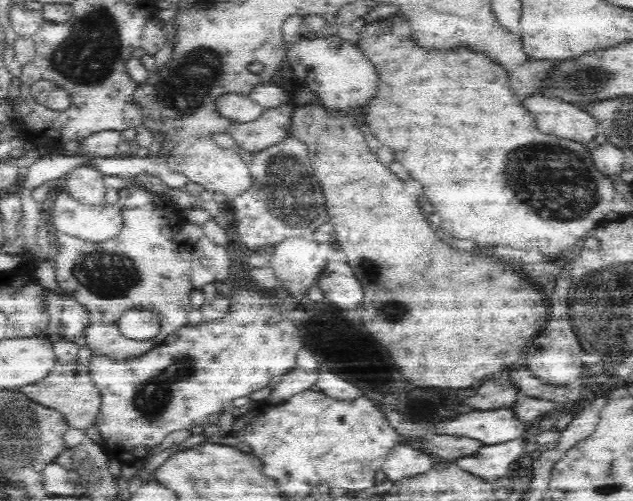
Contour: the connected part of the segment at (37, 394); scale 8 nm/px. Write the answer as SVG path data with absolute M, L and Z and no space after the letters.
M55 361L45 378L19 390L37 404L61 414L68 428L86 429L93 425L102 402L101 393L97 390L88 368L78 362L61 364L61 361Z

